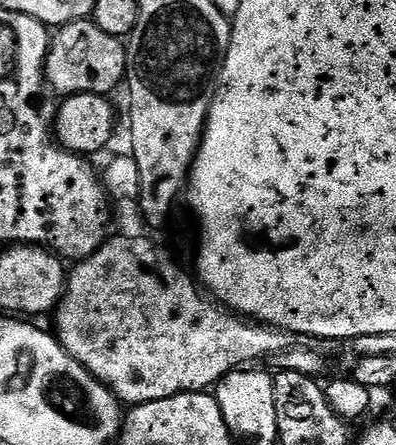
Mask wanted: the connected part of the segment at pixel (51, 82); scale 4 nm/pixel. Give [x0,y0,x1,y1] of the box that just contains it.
[45,19,127,98]

